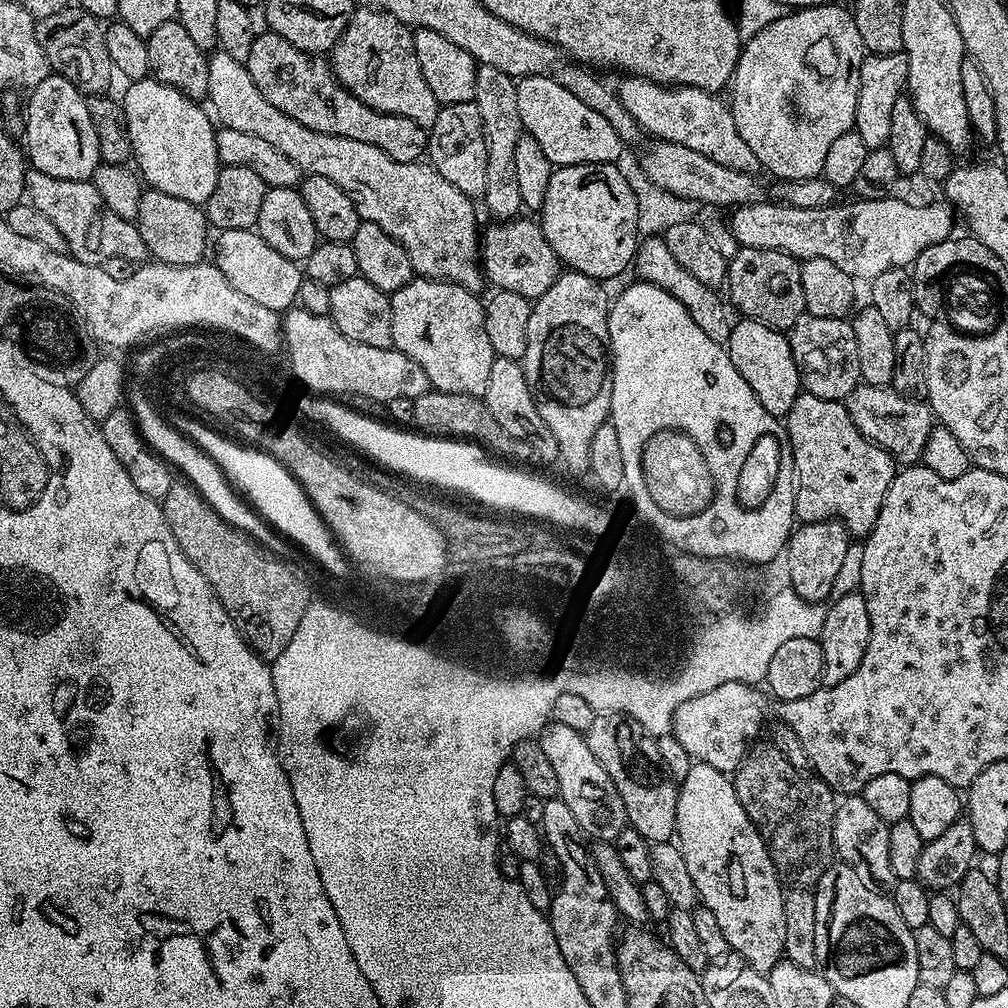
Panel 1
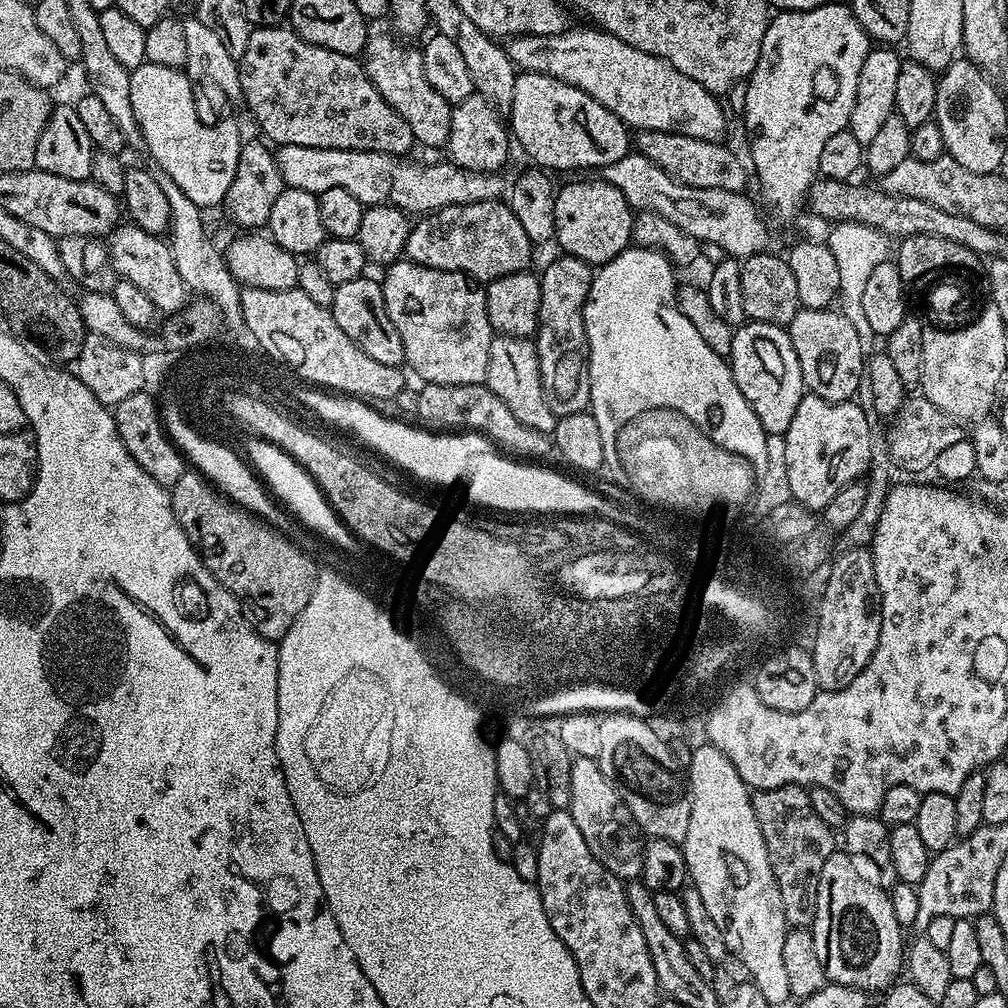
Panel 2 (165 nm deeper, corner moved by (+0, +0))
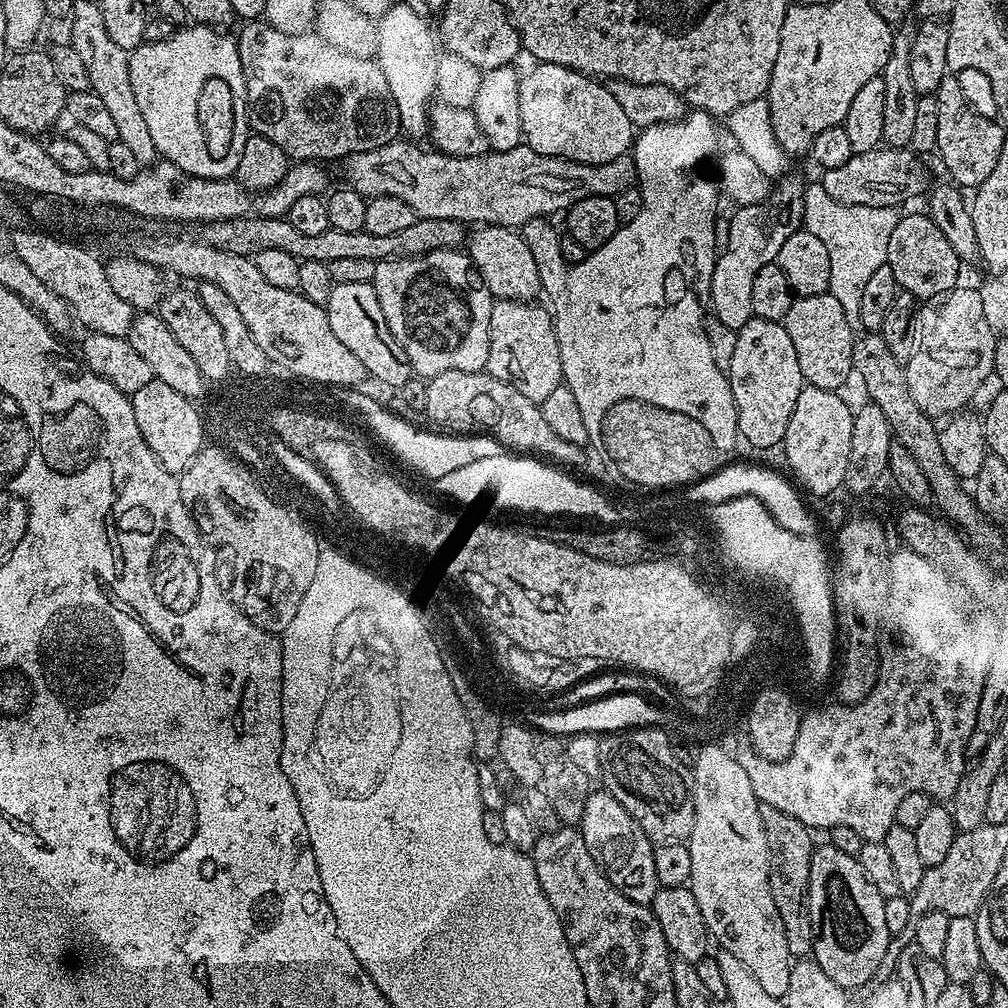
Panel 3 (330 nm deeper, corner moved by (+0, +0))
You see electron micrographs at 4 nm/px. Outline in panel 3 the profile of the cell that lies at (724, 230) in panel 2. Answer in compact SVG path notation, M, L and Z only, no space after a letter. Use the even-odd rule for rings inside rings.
M404 138L390 141L378 150L366 150L353 156L346 156L342 161L347 187L360 192L365 198L389 196L402 198L416 212L417 217L426 220L459 220L465 226L483 226L500 224L503 228L519 229L520 225L551 217L551 212L563 213L577 204L582 198L591 196L611 196L636 184L636 165L631 155L614 158L614 162L601 164L583 164L573 160L563 160L557 156L538 154L527 144L521 142L514 150L505 152L489 151L483 156L446 156L442 152L429 150L416 142Z

